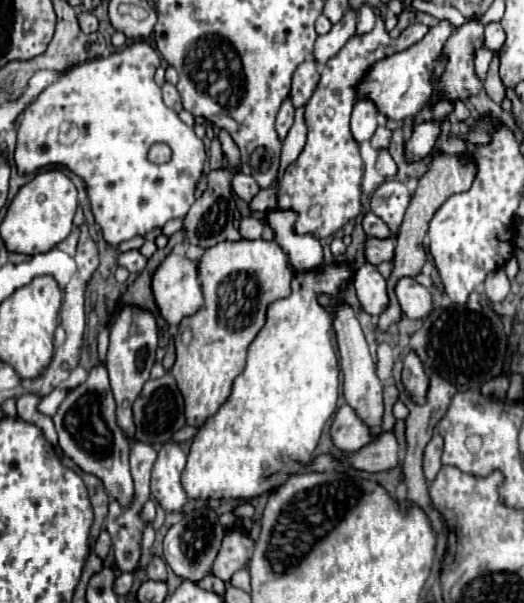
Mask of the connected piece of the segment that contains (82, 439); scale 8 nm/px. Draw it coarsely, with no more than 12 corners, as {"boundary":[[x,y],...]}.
{"boundary":[[105,365],[53,417],[59,447],[121,505],[129,441]]}

